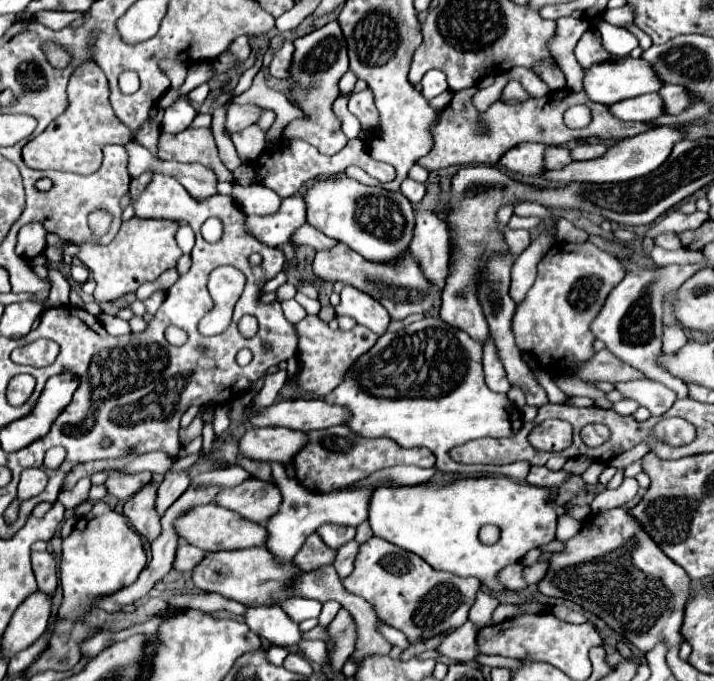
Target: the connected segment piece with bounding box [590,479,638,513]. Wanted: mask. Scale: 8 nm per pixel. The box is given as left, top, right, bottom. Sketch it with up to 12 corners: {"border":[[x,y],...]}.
{"border":[[636,479],[604,489],[590,503],[592,511],[626,505],[638,491]]}

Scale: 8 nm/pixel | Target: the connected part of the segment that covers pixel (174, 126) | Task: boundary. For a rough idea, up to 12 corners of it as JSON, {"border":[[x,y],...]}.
{"border":[[178,97],[164,111],[162,131],[180,133],[192,125],[196,109]]}

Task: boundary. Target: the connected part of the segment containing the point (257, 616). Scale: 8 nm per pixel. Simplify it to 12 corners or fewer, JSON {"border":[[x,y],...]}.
{"border":[[246,605],[244,623],[280,647],[296,645],[298,625],[276,605]]}

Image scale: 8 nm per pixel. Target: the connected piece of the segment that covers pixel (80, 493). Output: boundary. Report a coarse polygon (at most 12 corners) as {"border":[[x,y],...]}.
{"border":[[80,479],[74,489],[60,491],[66,509],[86,501],[90,479]]}

